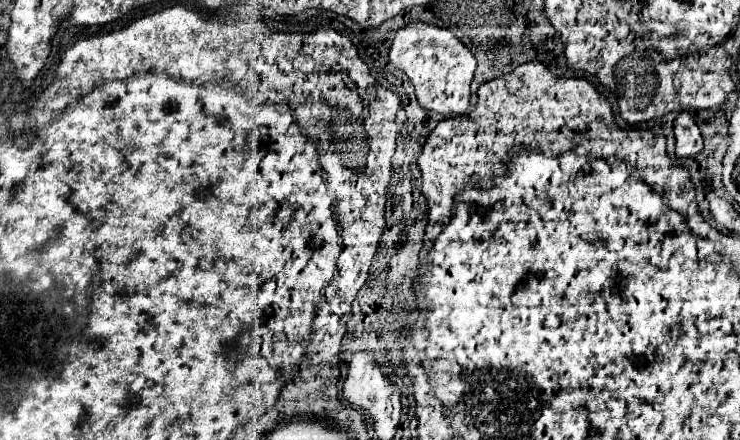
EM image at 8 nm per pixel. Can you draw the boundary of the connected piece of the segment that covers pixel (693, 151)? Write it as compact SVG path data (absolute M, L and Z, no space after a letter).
M683 111L675 119L675 139L677 139L675 155L679 159L697 157L703 151L703 139L701 139L699 127L697 127L697 123L695 123L691 113Z

